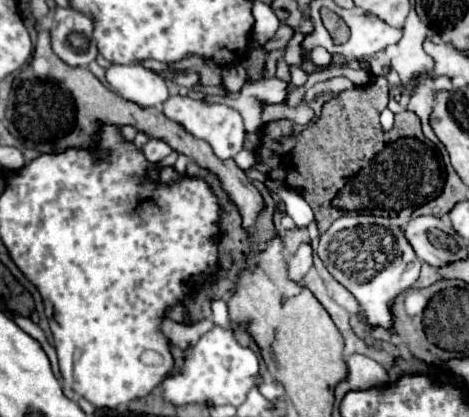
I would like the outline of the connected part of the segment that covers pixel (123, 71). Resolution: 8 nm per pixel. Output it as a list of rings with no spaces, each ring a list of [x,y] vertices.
[[[111,64],[105,70],[109,88],[123,100],[139,106],[161,106],[169,98],[165,80],[145,66],[123,66]]]

